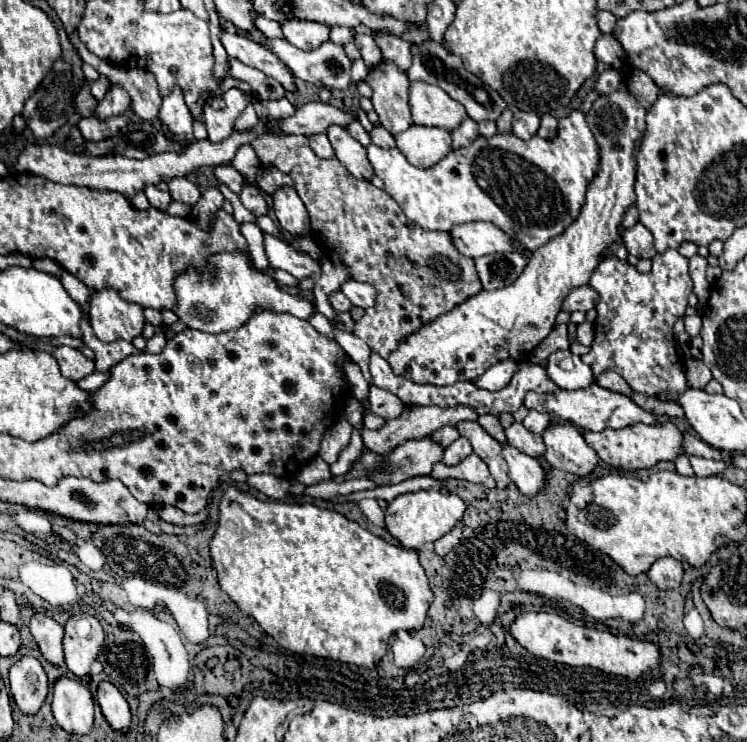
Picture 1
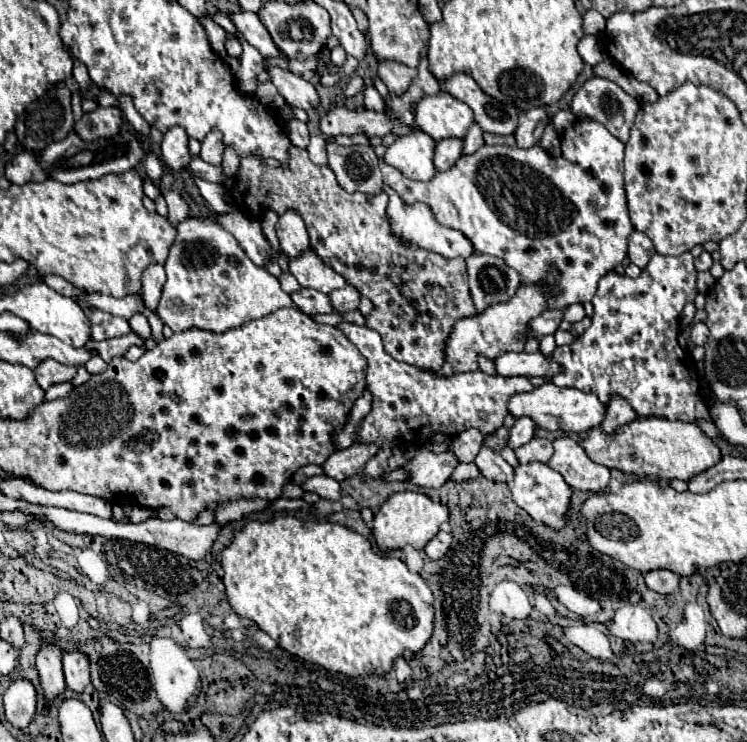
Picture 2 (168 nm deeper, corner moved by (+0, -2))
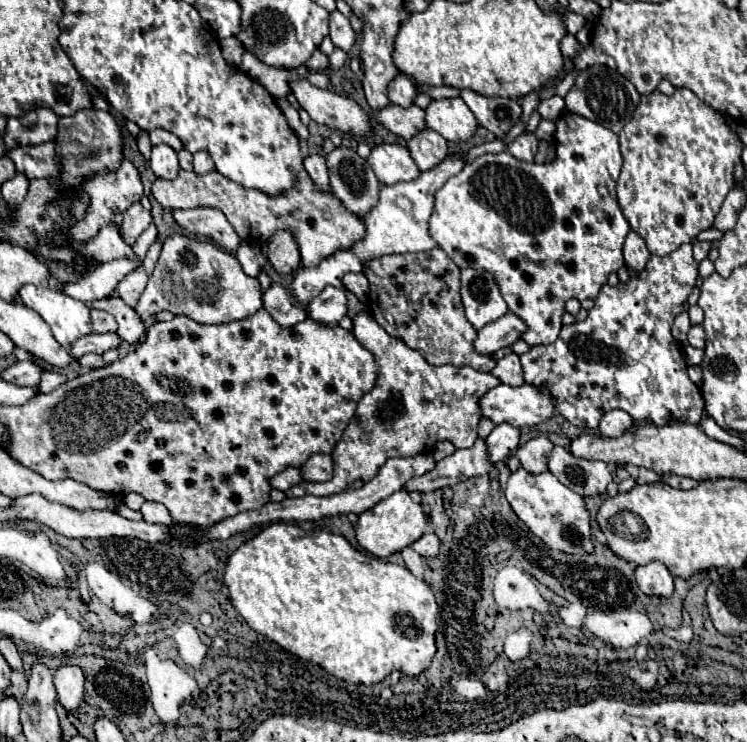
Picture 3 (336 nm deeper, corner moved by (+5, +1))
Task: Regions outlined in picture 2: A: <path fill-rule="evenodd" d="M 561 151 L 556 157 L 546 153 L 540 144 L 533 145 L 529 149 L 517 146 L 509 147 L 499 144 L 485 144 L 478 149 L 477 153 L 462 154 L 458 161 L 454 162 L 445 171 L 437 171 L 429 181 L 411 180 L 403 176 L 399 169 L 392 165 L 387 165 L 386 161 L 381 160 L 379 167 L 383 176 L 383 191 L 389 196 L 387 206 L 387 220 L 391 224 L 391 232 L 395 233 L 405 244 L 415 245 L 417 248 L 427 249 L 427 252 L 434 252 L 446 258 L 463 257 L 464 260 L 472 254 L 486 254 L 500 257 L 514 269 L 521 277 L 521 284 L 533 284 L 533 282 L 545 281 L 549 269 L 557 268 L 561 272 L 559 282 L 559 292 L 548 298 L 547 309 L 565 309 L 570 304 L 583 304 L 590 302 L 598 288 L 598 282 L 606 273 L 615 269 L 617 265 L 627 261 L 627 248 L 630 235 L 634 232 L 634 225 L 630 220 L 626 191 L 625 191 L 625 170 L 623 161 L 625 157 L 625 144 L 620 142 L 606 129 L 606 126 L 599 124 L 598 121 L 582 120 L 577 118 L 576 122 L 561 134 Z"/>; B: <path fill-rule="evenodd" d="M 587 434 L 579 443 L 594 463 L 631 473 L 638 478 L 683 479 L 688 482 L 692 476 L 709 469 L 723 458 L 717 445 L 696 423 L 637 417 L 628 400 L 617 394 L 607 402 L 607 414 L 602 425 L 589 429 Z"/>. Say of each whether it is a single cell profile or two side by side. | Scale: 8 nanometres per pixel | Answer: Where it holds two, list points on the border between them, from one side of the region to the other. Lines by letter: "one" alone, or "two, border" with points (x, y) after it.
A: two, border (385, 184), (407, 204), (421, 201), (437, 222), (460, 231), (470, 241), (475, 253)
B: two, border (637, 417), (618, 426), (611, 432), (605, 432), (599, 428)

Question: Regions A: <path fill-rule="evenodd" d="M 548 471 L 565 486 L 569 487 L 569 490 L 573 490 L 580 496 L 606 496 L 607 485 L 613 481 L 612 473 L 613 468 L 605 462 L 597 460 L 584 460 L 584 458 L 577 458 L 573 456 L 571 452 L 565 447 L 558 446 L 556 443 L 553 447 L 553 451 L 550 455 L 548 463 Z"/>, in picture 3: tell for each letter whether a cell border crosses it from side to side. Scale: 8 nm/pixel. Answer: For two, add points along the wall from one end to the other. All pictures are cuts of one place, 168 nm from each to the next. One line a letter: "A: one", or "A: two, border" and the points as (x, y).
A: one

